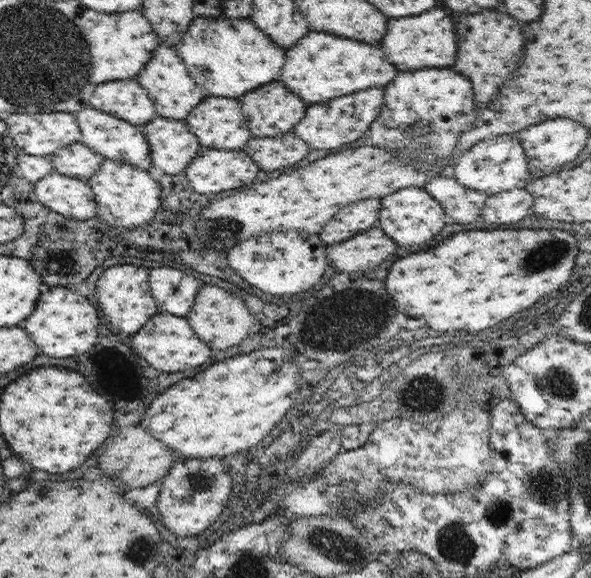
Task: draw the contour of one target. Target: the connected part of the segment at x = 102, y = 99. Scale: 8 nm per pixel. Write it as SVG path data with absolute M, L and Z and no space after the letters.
M110 80L94 88L89 106L127 120L129 124L147 124L153 118L153 102L137 80Z

